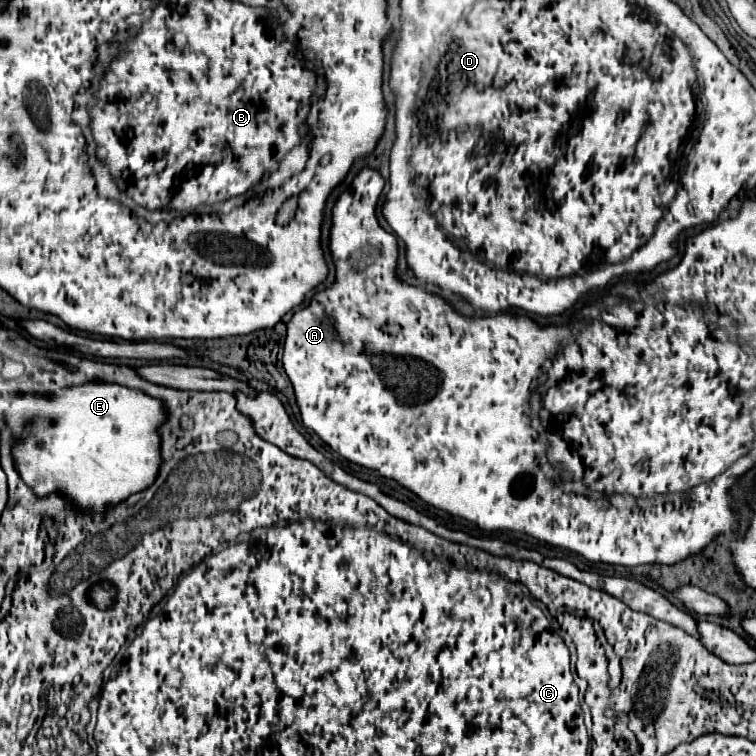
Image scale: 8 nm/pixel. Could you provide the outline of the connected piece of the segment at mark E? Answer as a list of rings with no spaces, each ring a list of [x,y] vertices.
[[[88,381],[60,389],[58,393],[26,393],[10,403],[4,419],[14,433],[14,467],[22,481],[26,481],[38,497],[60,493],[76,513],[88,515],[92,521],[104,521],[110,507],[148,489],[162,467],[158,429],[162,421],[166,421],[166,405],[138,389]]]

